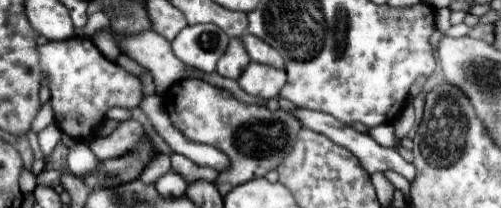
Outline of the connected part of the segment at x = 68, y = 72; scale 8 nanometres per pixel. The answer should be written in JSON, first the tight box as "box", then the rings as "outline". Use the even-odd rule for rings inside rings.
{"box":[38,36,144,142],"outline":[[[76,36],[64,42],[48,42],[44,46],[38,46],[38,50],[40,68],[44,74],[48,74],[50,80],[50,100],[56,114],[56,124],[76,142],[84,142],[86,138],[94,136],[108,108],[132,108],[138,106],[144,96],[142,80],[122,70],[122,66],[116,62],[104,58],[94,42],[86,36]]]}

